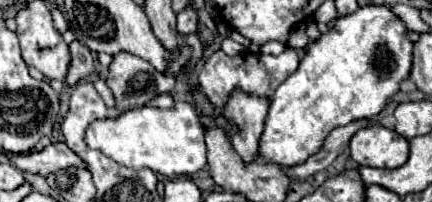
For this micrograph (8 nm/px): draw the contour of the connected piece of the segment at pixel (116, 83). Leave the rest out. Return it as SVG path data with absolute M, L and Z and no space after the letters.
M185 45L183 48L183 57L181 57L181 52L176 60L170 60L168 66L166 66L166 72L158 72L156 68L152 68L152 64L148 64L146 60L130 54L130 52L118 52L114 56L114 62L110 64L110 74L108 74L108 88L112 90L120 110L132 110L132 108L138 108L138 106L144 106L150 98L158 96L158 94L164 94L164 92L170 92L176 84L176 74L182 70L182 67L189 61L191 57L191 49Z

